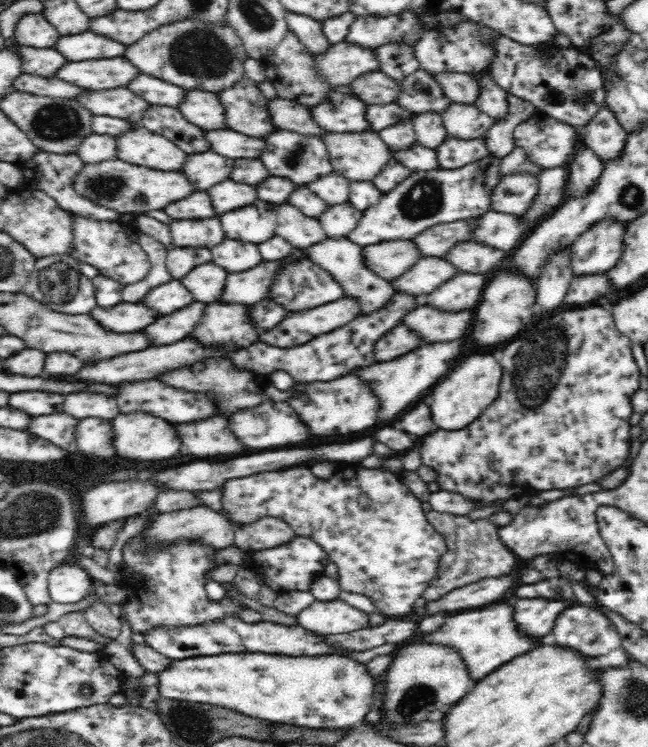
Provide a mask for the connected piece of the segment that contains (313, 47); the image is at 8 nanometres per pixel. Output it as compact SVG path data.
M286 11L285 21L288 30L291 30L301 40L312 55L322 54L332 46L324 36L320 21L290 11Z

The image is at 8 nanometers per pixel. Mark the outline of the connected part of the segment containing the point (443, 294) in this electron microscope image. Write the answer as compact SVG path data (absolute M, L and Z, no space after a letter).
M459 272L423 296L422 304L432 305L442 311L474 310L480 302L484 286L486 278L482 274Z

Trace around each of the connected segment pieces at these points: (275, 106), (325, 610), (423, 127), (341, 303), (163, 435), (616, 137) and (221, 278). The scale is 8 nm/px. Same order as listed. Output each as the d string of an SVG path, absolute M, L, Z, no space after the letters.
M284 98L268 99L268 111L276 129L288 129L306 136L324 138L328 132L312 119L312 112L308 107Z
M342 599L315 601L296 616L298 624L318 635L355 632L368 626L369 614L357 610Z
M437 112L415 113L411 122L414 122L413 129L418 143L431 150L436 150L448 136L441 114Z
M344 296L338 302L324 304L308 312L294 312L272 330L260 334L260 340L278 348L292 348L306 344L312 338L332 332L354 320L360 312L356 302L359 300Z
M142 411L120 414L116 420L112 420L112 433L114 433L114 449L116 454L124 458L136 458L136 460L164 460L183 450L182 441L176 435L174 425L168 421Z
M606 104L585 127L586 136L582 138L583 144L590 148L599 160L603 163L612 162L622 156L627 132Z
M212 262L193 268L179 281L192 292L194 300L208 304L219 302L226 284L226 276L228 272Z

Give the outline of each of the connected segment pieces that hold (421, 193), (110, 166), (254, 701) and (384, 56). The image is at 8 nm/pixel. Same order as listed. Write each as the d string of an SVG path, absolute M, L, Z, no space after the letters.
M490 154L482 160L452 170L438 167L412 172L390 192L381 193L378 204L362 212L360 224L348 234L348 240L360 246L386 240L412 240L416 234L424 233L438 224L481 217L489 211L491 190L499 183L500 162Z
M119 159L94 164L86 163L75 176L73 187L78 194L92 200L94 204L115 210L120 215L163 210L167 204L178 202L194 192L194 186L180 172L156 170Z
M238 652L214 656L196 656L172 660L168 668L156 672L159 678L159 694L174 700L210 704L246 716L269 720L274 723L310 727L313 729L350 729L364 720L366 712L374 705L374 677L368 673L366 664L344 655L286 656L264 652Z
M388 43L375 49L379 60L379 71L401 81L414 72L420 70L419 60L416 58L412 45L408 43Z

